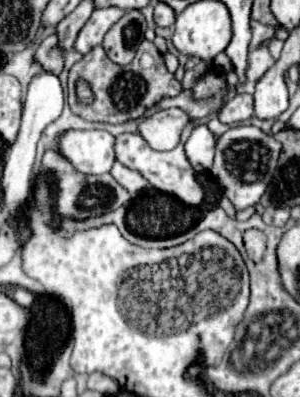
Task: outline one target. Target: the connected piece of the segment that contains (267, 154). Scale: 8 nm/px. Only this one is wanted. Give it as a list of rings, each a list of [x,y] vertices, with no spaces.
[[[253,125],[231,127],[219,137],[217,149],[215,149],[215,165],[211,173],[213,177],[217,177],[219,187],[223,189],[223,195],[233,203],[237,211],[259,203],[261,195],[271,183],[273,171],[277,167],[279,151],[281,151],[279,141],[275,141],[271,135],[263,133],[261,129]]]

